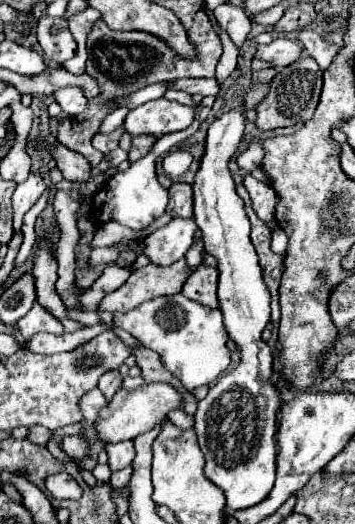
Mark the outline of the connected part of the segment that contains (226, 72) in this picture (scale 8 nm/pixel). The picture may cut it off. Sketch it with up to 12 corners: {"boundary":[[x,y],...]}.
{"boundary":[[214,17],[210,19],[218,33],[223,53],[216,67],[218,85],[232,75],[238,49]]}

